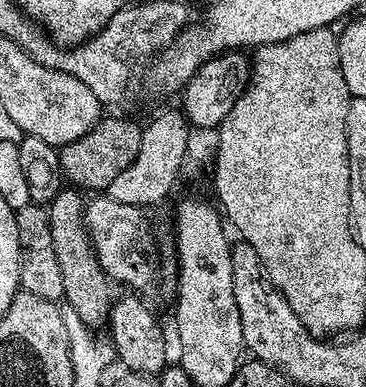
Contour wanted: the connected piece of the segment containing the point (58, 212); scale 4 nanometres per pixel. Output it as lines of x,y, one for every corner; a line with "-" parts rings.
63,187
48,205
51,219
51,239
55,243
55,259
59,259
59,271
63,271
64,300
68,308
74,309
90,327
103,326
110,320
111,296
109,297
110,278
97,261
89,232
85,226
86,198
73,187

